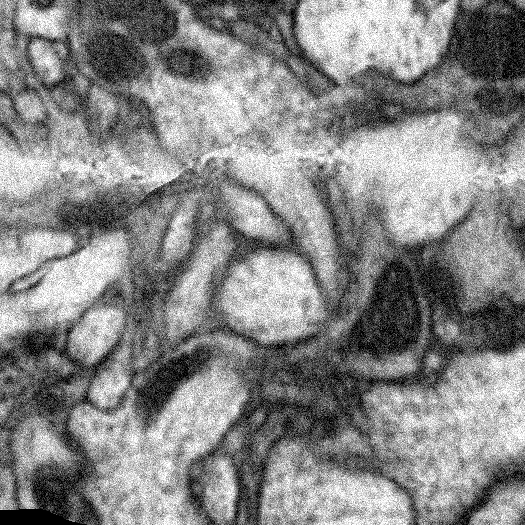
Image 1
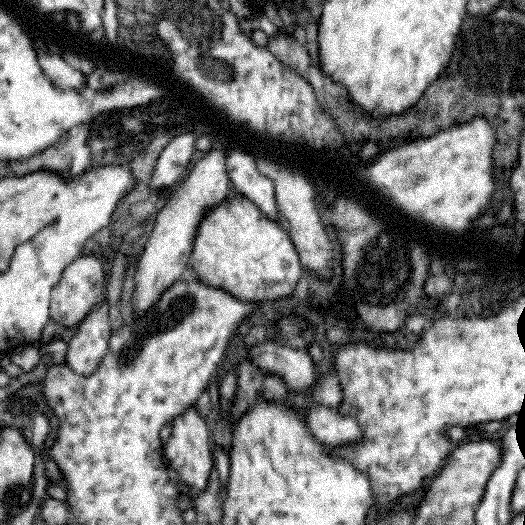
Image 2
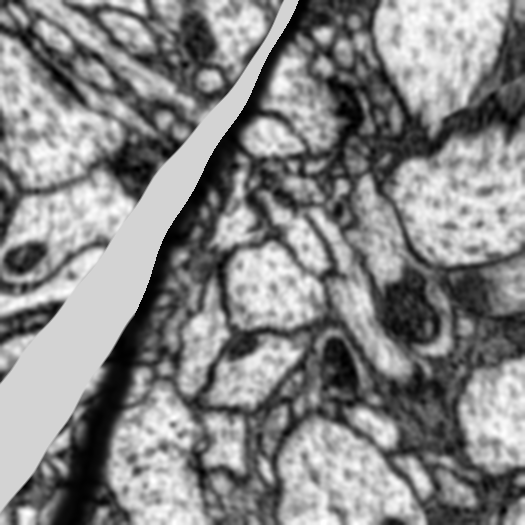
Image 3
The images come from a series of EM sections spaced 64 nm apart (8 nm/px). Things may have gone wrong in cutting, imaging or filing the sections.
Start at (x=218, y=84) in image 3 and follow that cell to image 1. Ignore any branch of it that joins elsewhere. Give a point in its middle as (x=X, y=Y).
(x=104, y=106)

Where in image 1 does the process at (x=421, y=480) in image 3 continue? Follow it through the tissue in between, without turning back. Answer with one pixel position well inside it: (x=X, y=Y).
(x=345, y=441)

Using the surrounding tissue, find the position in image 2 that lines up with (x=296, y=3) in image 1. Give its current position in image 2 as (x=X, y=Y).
(x=324, y=6)

